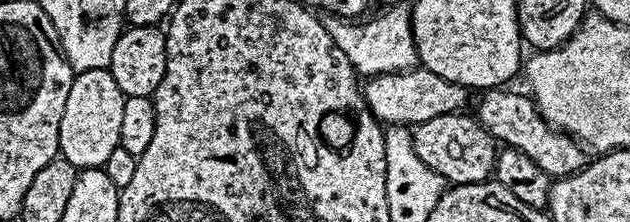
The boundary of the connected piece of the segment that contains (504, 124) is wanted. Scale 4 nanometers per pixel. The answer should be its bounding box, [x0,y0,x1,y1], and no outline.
[476,89,588,177]

